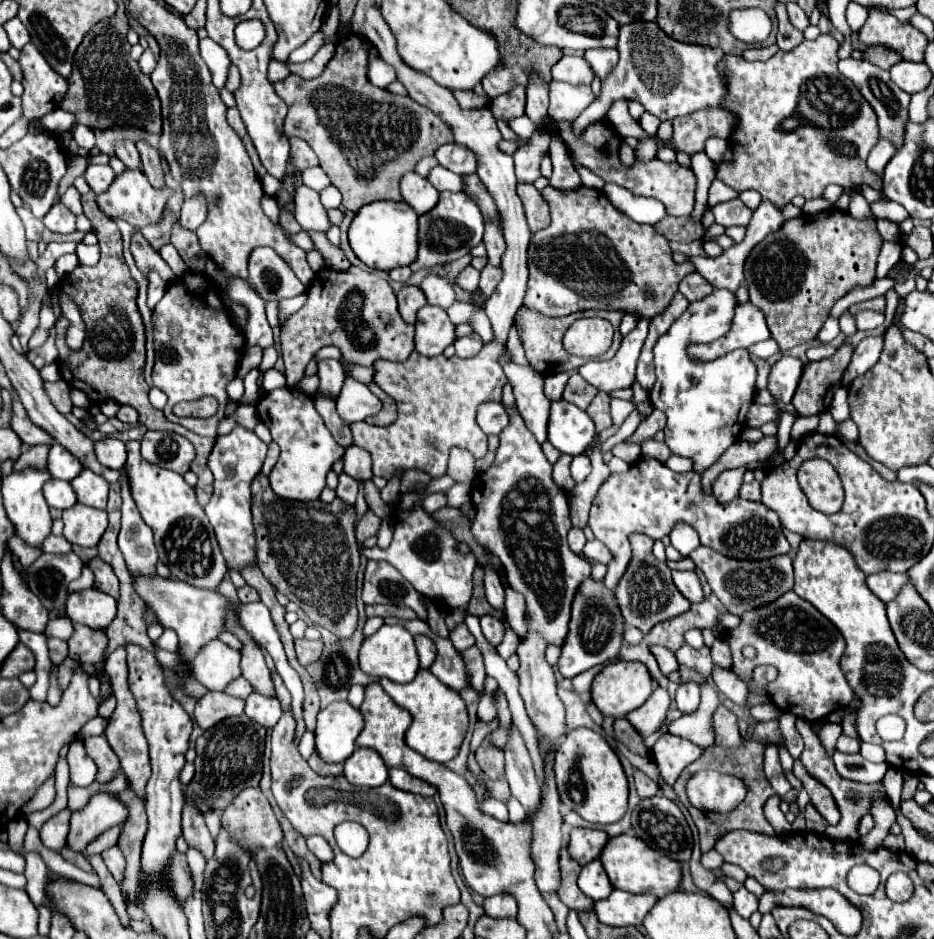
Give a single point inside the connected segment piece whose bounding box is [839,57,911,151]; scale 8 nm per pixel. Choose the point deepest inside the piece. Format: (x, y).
(891, 105)

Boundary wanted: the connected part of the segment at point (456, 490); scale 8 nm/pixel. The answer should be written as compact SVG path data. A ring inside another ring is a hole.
M455 483L447 491L447 507L461 507L463 503L467 503L469 501L469 491L471 491L471 485Z

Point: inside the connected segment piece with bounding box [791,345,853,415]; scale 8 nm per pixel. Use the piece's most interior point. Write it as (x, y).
(820, 379)

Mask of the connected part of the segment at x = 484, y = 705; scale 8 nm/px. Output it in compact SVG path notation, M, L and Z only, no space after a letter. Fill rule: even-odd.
M483 695L483 697L481 697L477 715L479 715L483 721L491 721L491 719L497 715L497 709L495 709L495 705L493 705L493 695Z

